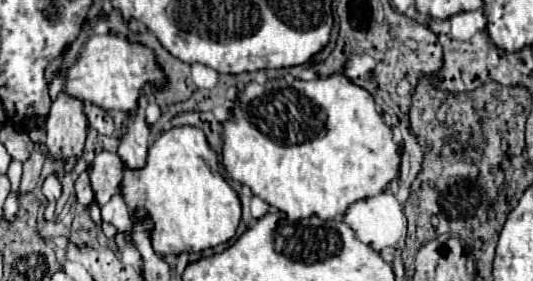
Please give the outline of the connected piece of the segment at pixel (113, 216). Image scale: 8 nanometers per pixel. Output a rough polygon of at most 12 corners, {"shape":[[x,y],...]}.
{"shape":[[120,193],[102,205],[102,219],[120,231],[116,243],[128,245],[124,235],[130,231],[130,211]]}

